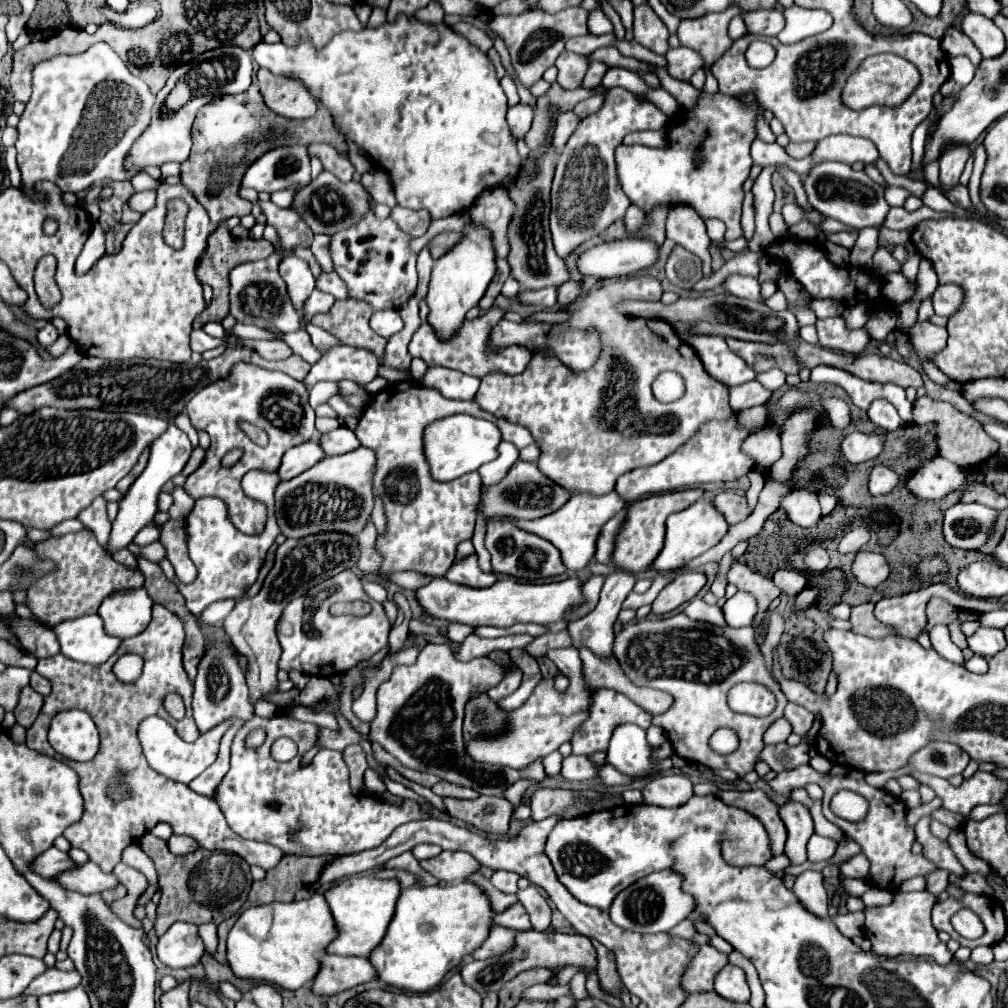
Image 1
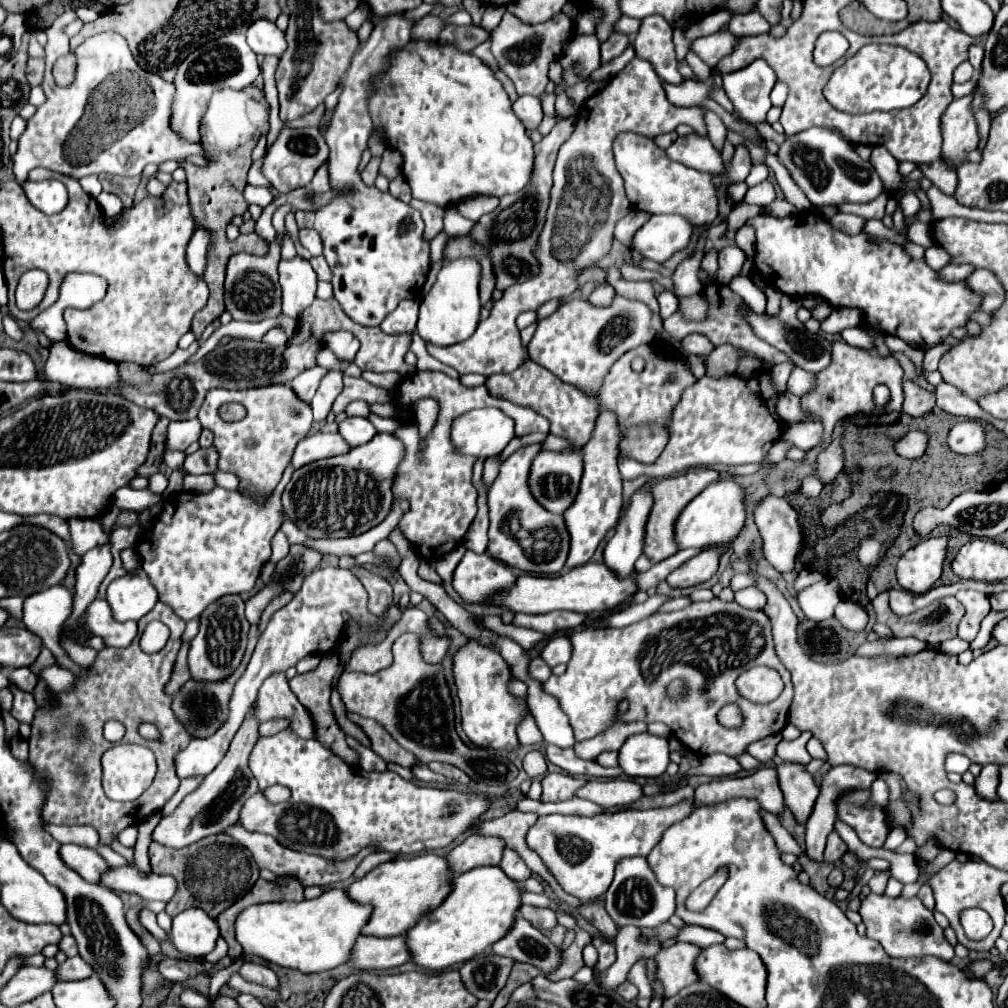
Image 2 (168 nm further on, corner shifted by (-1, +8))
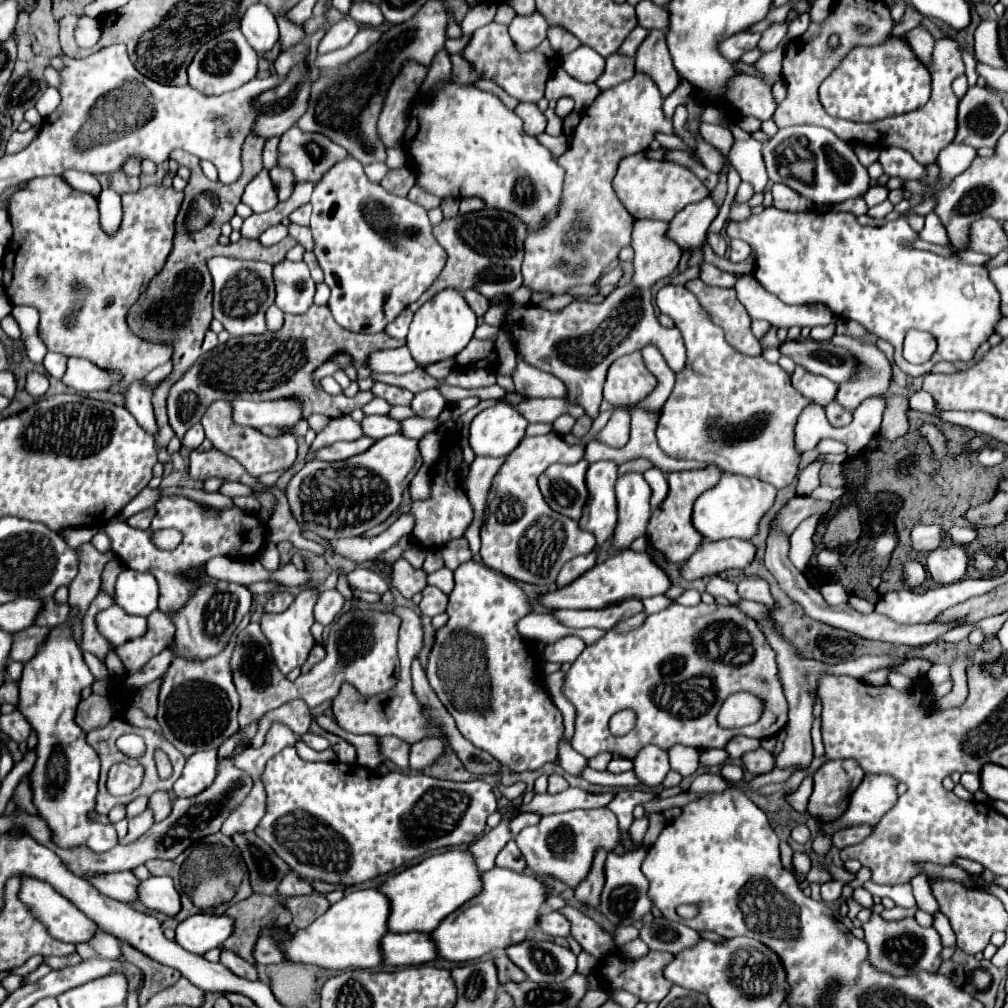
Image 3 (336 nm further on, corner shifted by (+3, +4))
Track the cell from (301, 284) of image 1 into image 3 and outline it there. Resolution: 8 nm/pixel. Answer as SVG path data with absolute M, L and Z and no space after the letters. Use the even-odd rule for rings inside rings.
M283 260L273 268L277 298L275 304L285 314L305 314L313 304L315 282L305 262Z

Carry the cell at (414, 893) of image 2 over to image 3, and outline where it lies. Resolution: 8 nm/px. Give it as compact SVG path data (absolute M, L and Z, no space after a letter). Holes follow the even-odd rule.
M449 850L443 854L433 854L399 874L391 874L377 890L385 892L391 904L389 932L433 932L449 912L459 908L481 890L481 880L469 852Z

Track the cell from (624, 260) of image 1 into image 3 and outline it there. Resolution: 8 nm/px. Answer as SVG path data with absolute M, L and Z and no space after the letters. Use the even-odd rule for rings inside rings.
M705 198L701 202L685 206L677 216L669 222L667 238L673 240L681 250L699 248L705 240L707 228L711 220L717 216L717 206L711 198Z

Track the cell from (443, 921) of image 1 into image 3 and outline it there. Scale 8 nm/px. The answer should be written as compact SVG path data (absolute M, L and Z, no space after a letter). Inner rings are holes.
M493 868L481 874L481 892L467 900L463 908L451 912L431 932L439 958L447 962L471 962L491 950L503 950L511 944L519 944L527 938L527 932L535 926L539 908L545 902L545 886L529 874L517 874L505 868Z

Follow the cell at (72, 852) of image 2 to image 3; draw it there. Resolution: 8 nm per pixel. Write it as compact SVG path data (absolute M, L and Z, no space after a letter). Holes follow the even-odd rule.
M115 872L105 876L87 876L87 880L97 888L101 894L119 900L119 902L135 902L137 900L137 884L139 880L131 872Z

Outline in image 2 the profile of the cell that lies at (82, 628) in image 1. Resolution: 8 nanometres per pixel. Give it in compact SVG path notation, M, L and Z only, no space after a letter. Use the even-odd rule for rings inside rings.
M101 598L93 600L81 622L89 632L93 632L93 636L101 636L105 644L113 648L125 648L137 636L137 622L117 622L113 618L111 606L107 604L107 600Z

